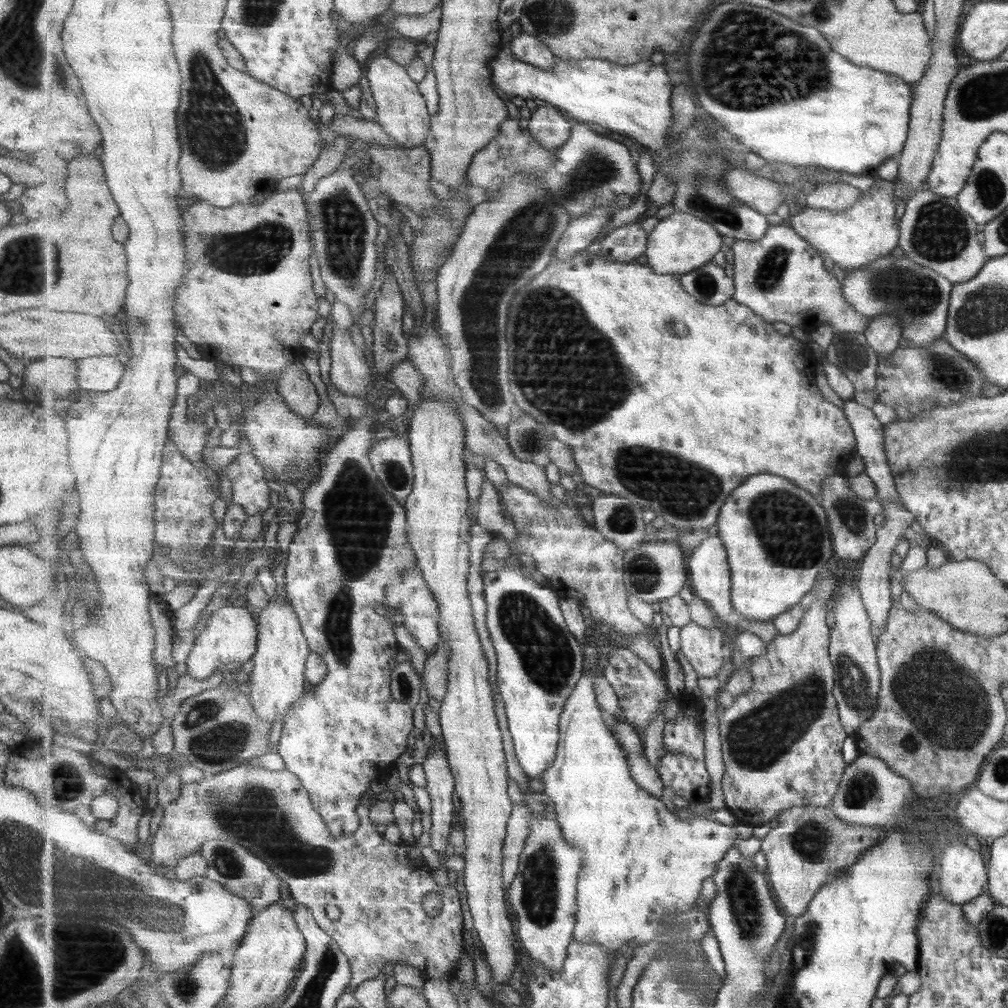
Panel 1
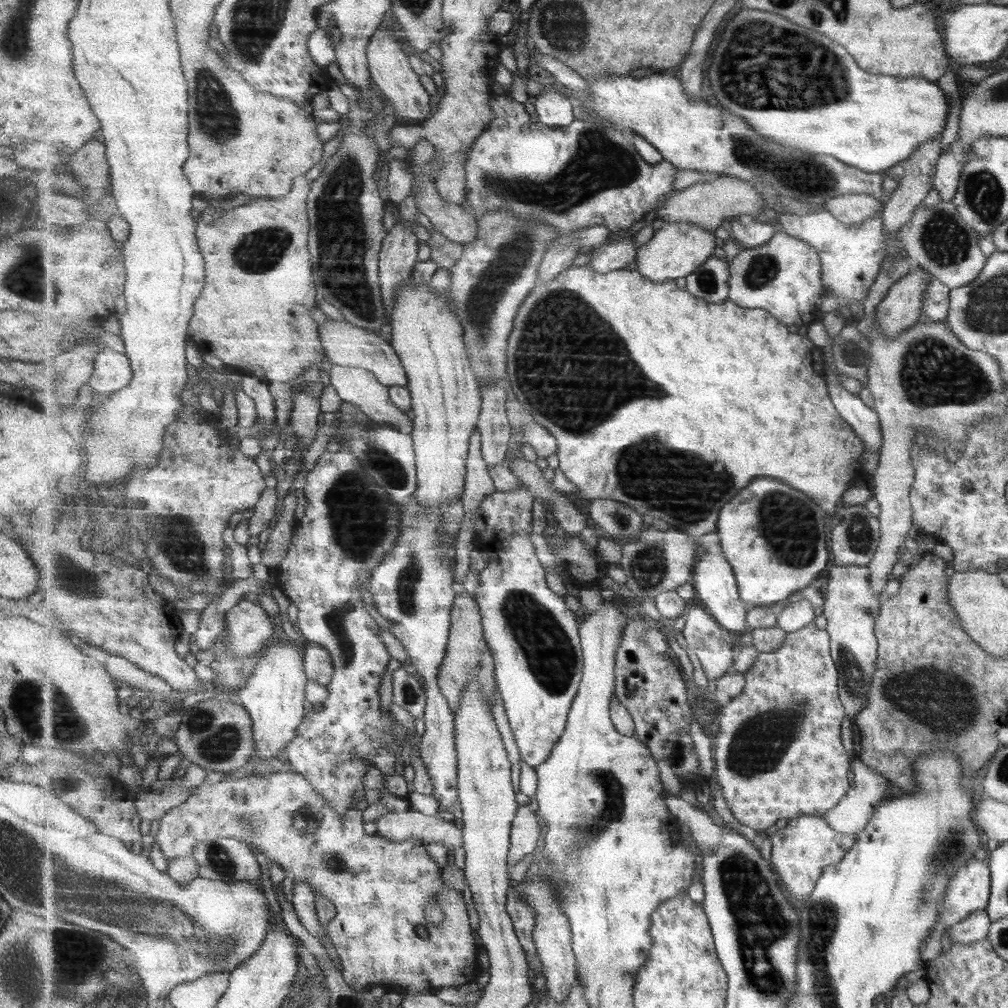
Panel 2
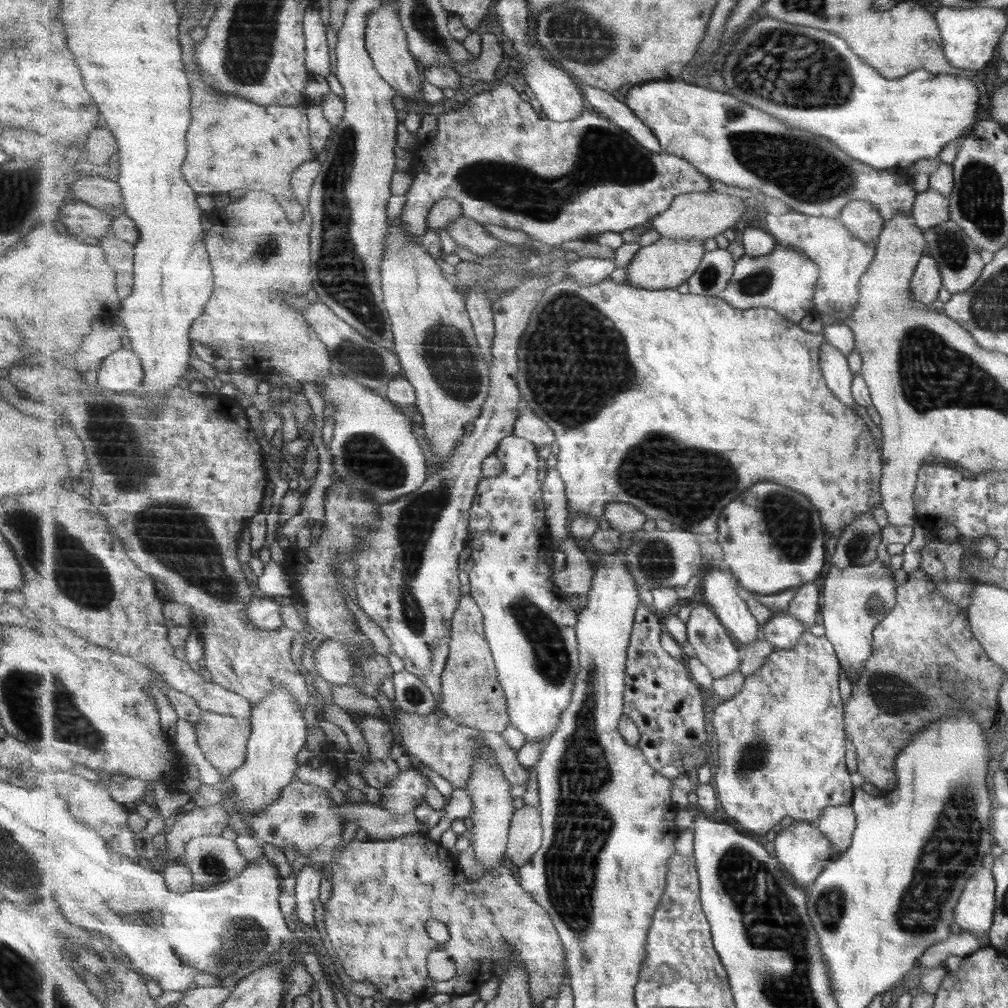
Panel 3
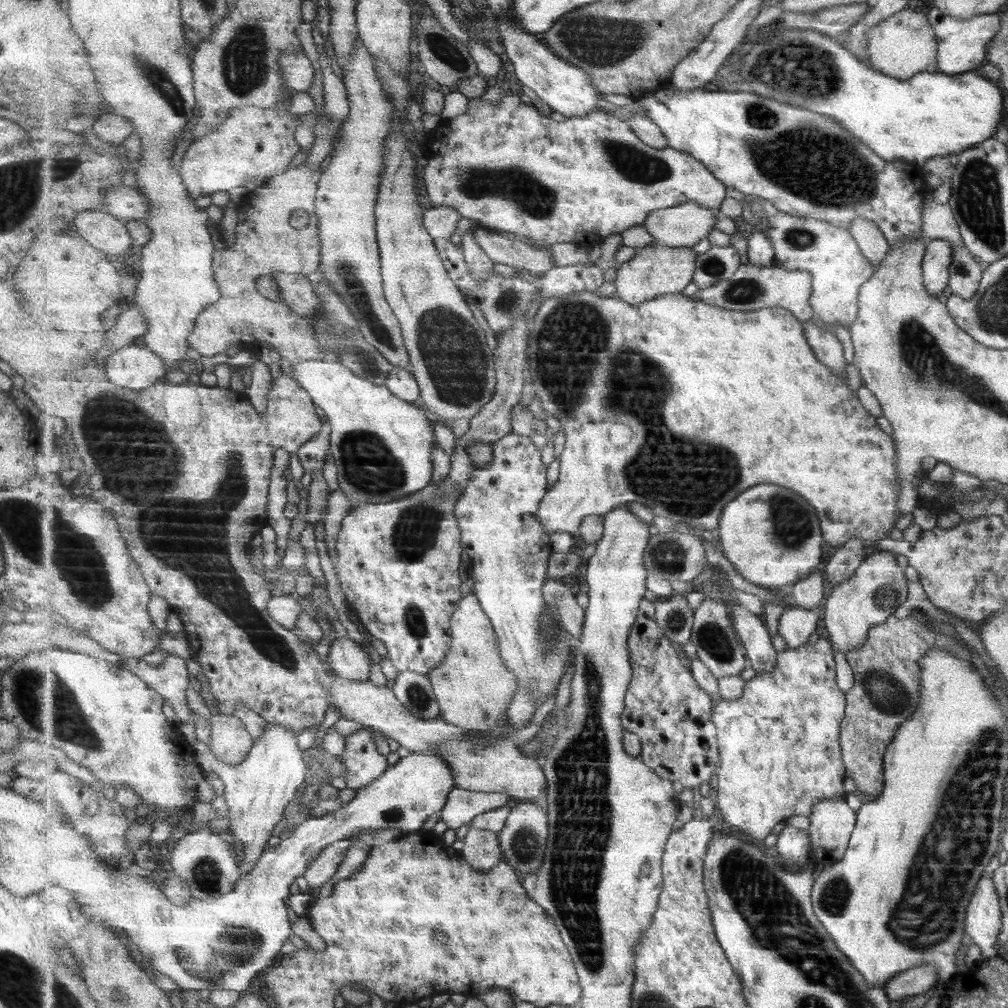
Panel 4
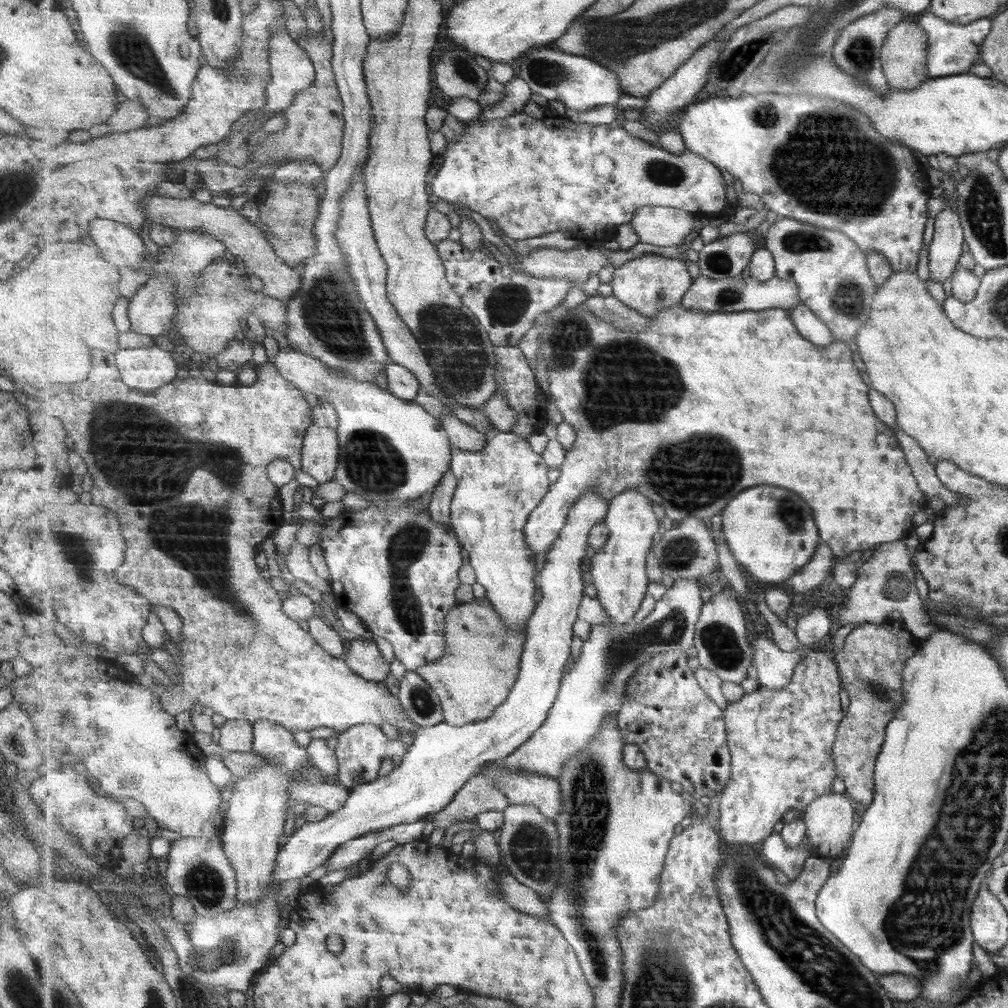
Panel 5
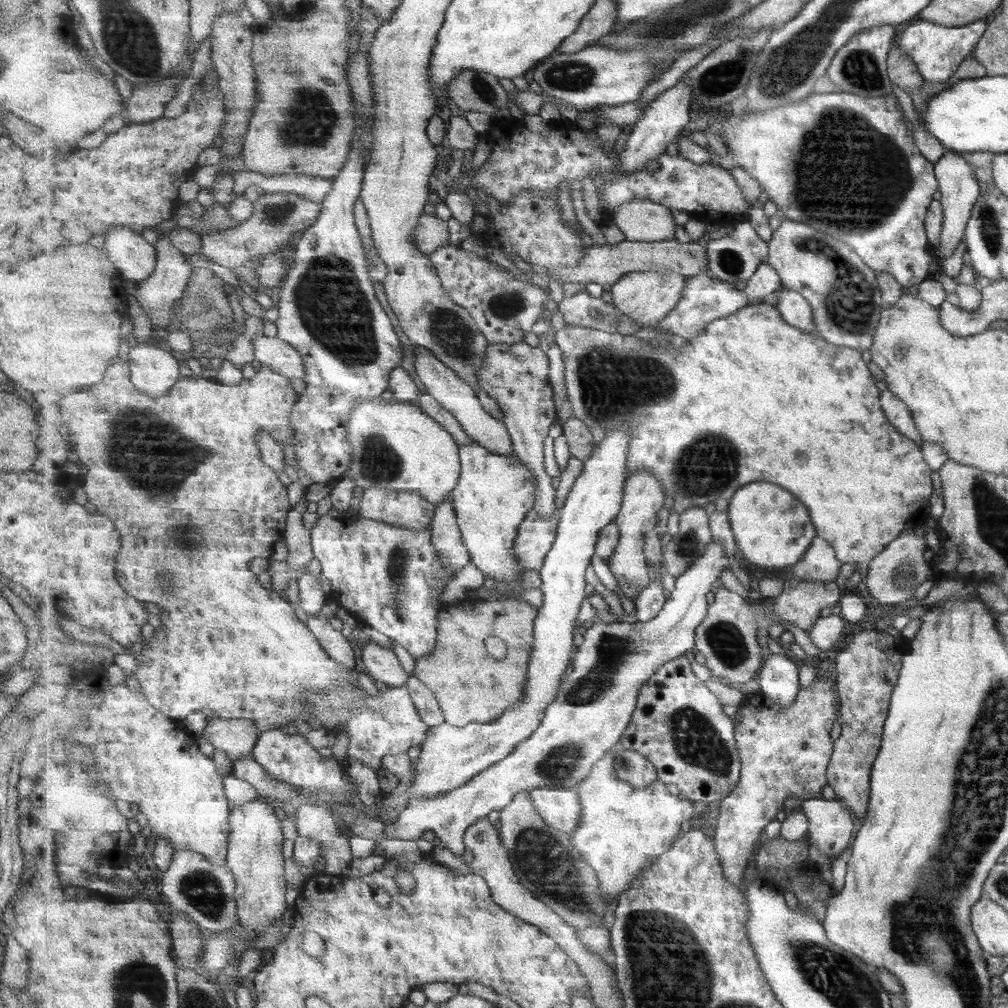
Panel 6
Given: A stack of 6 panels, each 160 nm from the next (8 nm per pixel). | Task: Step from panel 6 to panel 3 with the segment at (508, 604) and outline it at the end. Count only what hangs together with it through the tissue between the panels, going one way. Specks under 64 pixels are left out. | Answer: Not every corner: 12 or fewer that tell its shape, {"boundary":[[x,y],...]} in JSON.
{"boundary":[[470,594],[452,618],[441,711],[500,733],[512,722]]}

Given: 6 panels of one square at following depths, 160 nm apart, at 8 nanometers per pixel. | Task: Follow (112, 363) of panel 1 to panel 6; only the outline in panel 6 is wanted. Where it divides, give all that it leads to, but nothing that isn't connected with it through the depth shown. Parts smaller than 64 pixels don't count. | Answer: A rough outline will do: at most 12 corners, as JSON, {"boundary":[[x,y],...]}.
{"boundary":[[164,346],[129,348],[133,384],[159,398],[181,378]]}

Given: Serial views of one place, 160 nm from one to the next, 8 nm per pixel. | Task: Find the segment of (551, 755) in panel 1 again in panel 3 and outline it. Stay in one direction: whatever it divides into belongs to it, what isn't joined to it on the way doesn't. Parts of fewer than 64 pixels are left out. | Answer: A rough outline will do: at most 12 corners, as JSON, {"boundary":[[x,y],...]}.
{"boundary":[[511,435],[470,511],[470,595],[512,725],[541,743],[581,670],[538,448]]}

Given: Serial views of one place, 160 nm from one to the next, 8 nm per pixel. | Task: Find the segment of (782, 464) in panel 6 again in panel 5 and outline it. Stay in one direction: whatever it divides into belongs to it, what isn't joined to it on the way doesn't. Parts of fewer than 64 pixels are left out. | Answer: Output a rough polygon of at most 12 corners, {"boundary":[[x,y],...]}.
{"boundary":[[792,313],[541,316],[595,490],[677,524],[749,486],[855,557],[927,501],[846,343]]}

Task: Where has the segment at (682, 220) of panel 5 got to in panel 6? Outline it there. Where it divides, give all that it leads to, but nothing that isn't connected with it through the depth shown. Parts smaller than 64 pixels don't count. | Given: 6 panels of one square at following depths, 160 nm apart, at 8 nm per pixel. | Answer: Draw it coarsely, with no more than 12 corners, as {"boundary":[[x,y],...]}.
{"boundary":[[639,197],[622,204],[614,224],[627,241],[675,239],[669,207]]}

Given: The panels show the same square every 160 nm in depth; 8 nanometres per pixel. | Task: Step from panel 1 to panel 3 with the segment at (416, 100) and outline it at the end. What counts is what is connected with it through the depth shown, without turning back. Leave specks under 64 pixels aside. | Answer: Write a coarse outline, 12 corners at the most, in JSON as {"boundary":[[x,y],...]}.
{"boundary":[[400,12],[369,18],[366,47],[398,95],[421,97],[417,58]]}

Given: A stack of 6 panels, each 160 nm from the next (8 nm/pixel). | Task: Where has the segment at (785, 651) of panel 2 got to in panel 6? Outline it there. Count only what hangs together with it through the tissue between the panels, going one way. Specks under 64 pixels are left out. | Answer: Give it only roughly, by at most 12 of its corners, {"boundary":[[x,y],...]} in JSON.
{"boundary":[[835,694],[739,706],[742,771],[714,840],[737,888],[787,798],[819,797]]}

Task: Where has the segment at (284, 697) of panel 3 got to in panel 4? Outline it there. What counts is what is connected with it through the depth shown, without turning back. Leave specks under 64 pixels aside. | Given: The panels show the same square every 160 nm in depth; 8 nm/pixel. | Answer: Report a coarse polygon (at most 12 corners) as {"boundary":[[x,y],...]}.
{"boundary":[[268,722],[248,758],[223,762],[204,742],[202,770],[225,783],[230,830],[252,872],[305,784],[299,734]]}

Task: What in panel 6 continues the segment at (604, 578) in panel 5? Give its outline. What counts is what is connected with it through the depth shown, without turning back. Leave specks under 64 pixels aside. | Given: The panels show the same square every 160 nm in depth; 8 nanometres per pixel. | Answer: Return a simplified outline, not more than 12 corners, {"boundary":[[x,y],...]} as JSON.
{"boundary":[[651,472],[625,480],[615,523],[621,538],[607,562],[619,582],[649,586],[644,546],[665,504]]}

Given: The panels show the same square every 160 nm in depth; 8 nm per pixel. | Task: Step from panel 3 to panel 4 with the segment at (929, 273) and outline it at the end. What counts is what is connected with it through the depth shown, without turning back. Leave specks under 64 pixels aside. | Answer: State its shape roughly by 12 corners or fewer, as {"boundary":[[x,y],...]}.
{"boundary":[[943,239],[926,241],[923,286],[937,297],[948,283],[951,251]]}

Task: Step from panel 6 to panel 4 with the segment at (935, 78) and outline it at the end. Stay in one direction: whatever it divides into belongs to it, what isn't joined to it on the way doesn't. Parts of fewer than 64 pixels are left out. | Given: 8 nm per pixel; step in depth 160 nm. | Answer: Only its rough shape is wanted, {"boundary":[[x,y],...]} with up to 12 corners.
{"boundary":[[934,7],[936,70],[945,75],[984,64],[997,13],[963,20]]}

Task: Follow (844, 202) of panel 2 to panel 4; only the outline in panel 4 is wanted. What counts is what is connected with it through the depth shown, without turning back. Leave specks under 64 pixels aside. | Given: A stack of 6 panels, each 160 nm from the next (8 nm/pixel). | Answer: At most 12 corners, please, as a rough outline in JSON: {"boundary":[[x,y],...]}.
{"boundary":[[854,219],[852,233],[860,252],[877,266],[889,244],[873,222]]}

